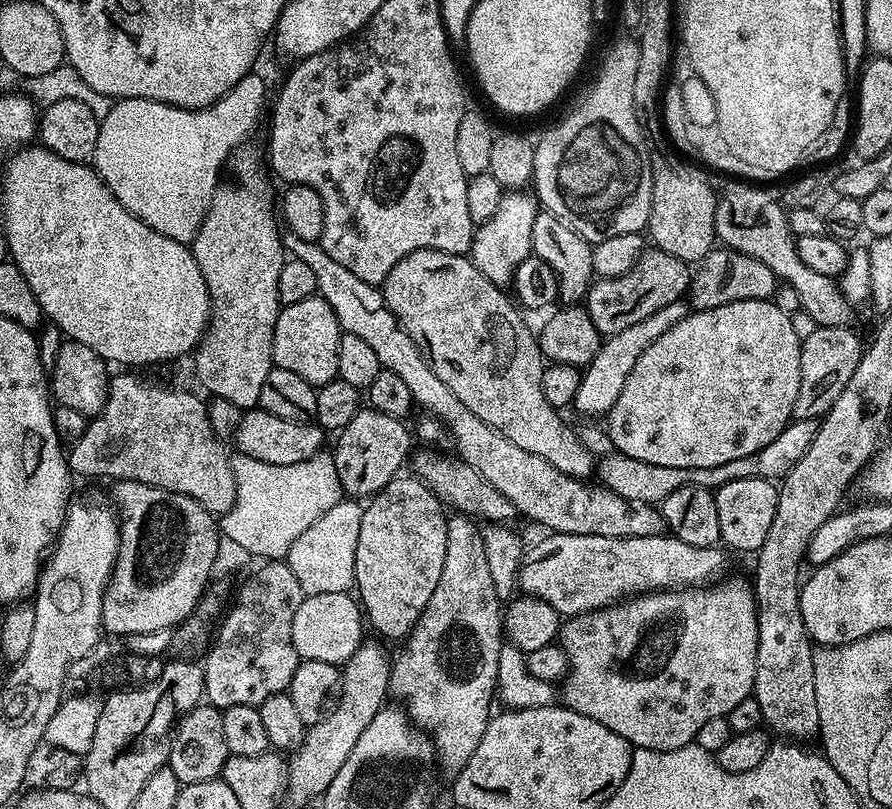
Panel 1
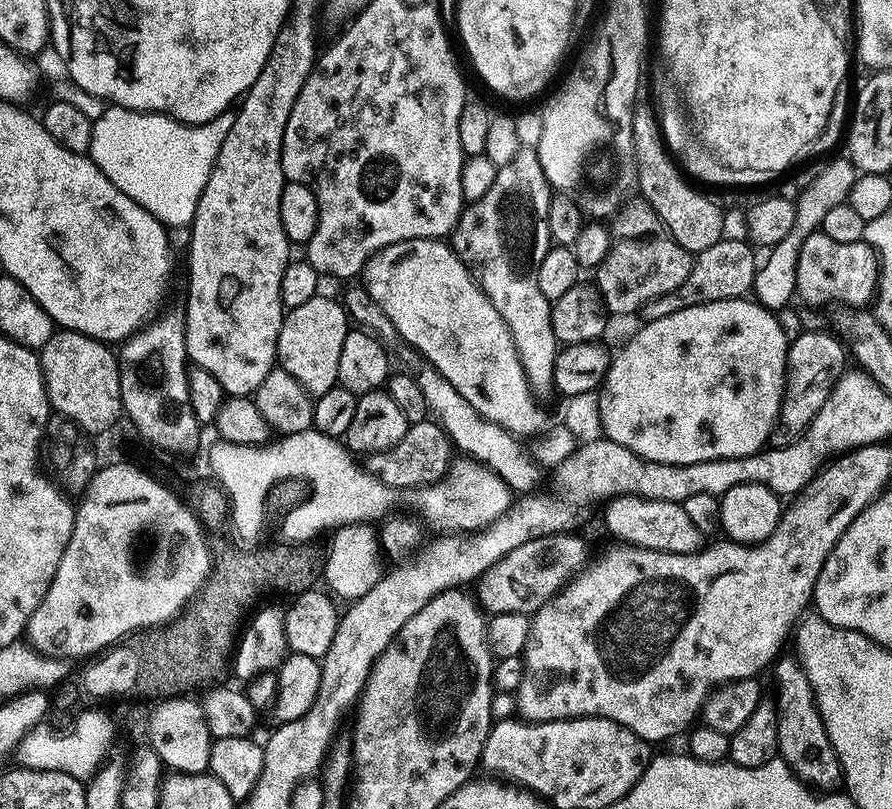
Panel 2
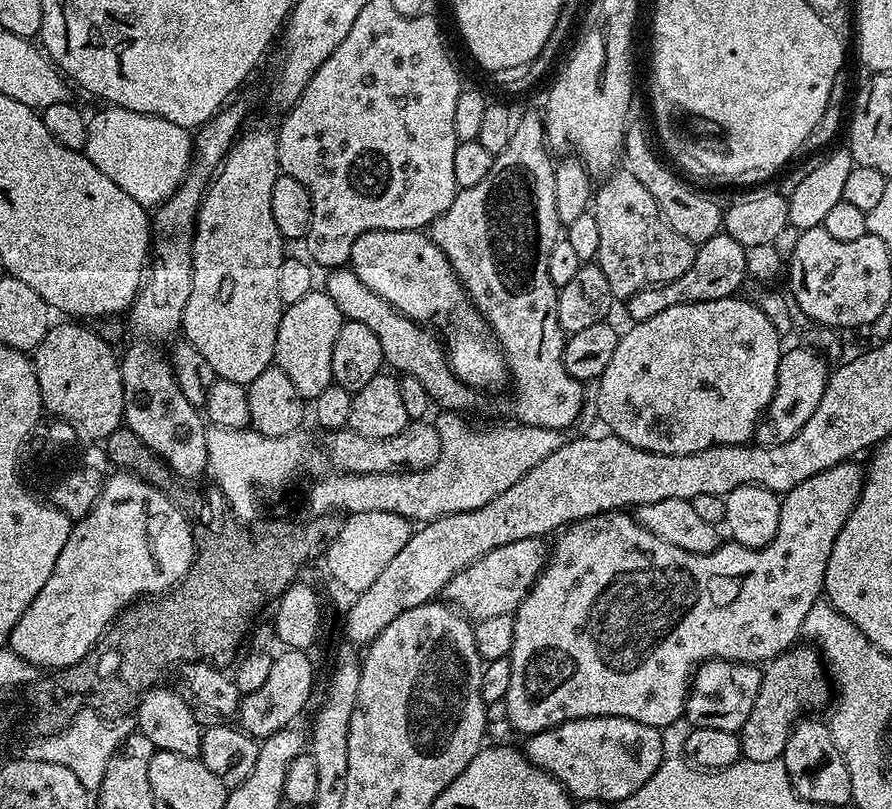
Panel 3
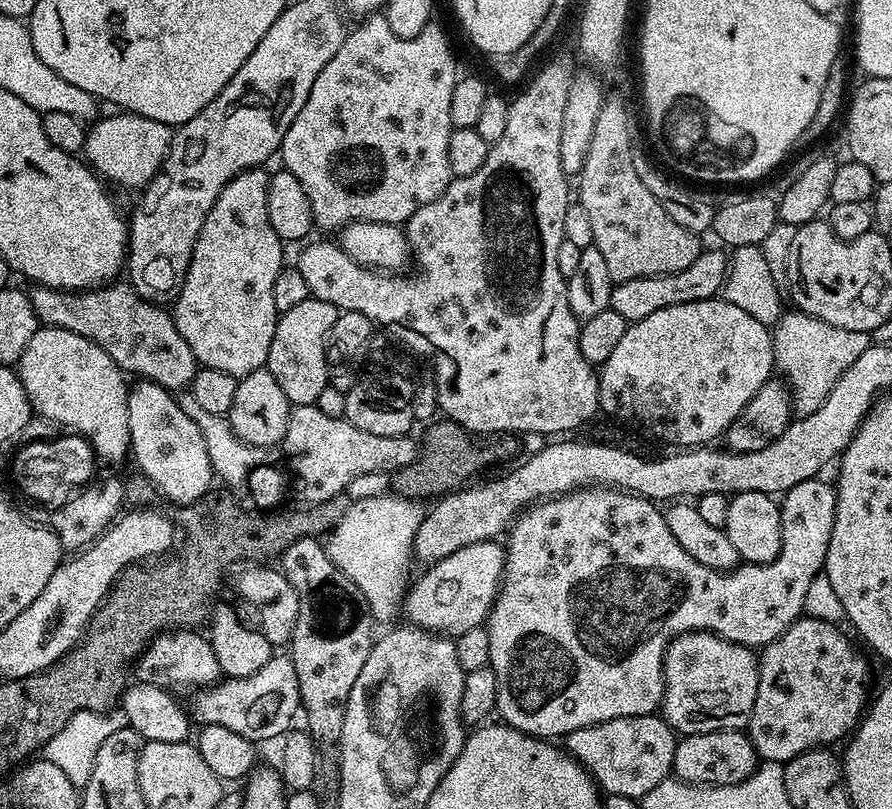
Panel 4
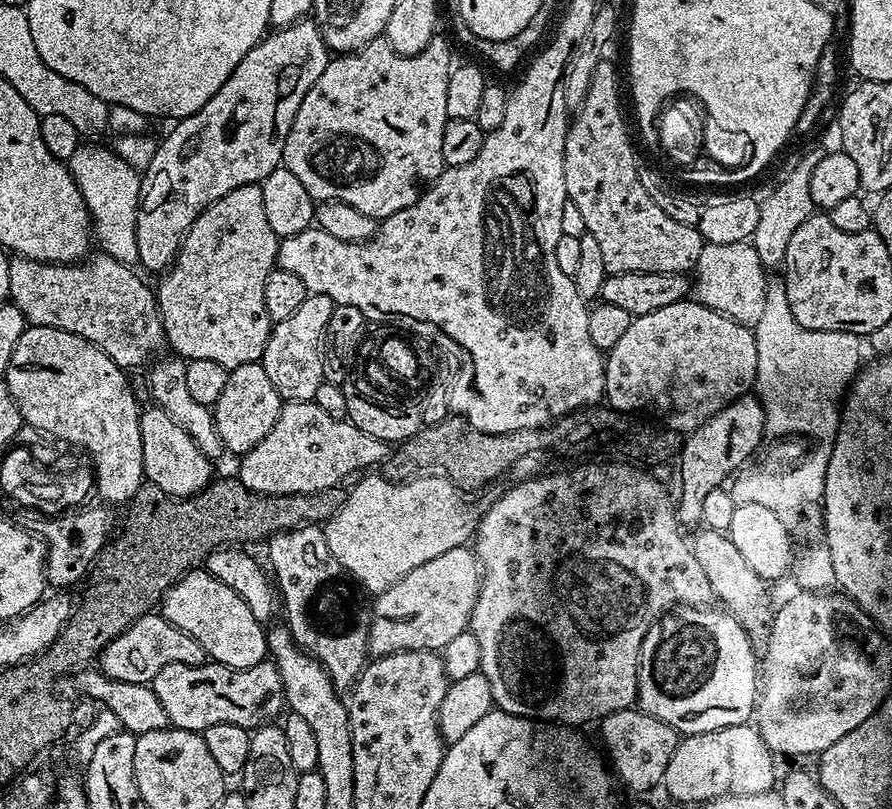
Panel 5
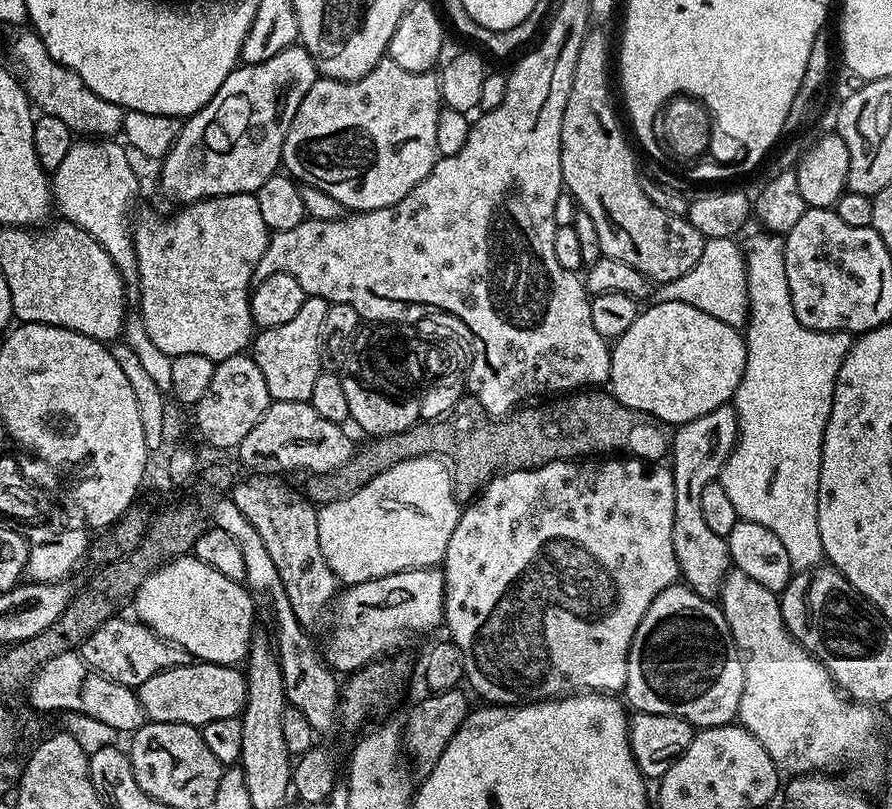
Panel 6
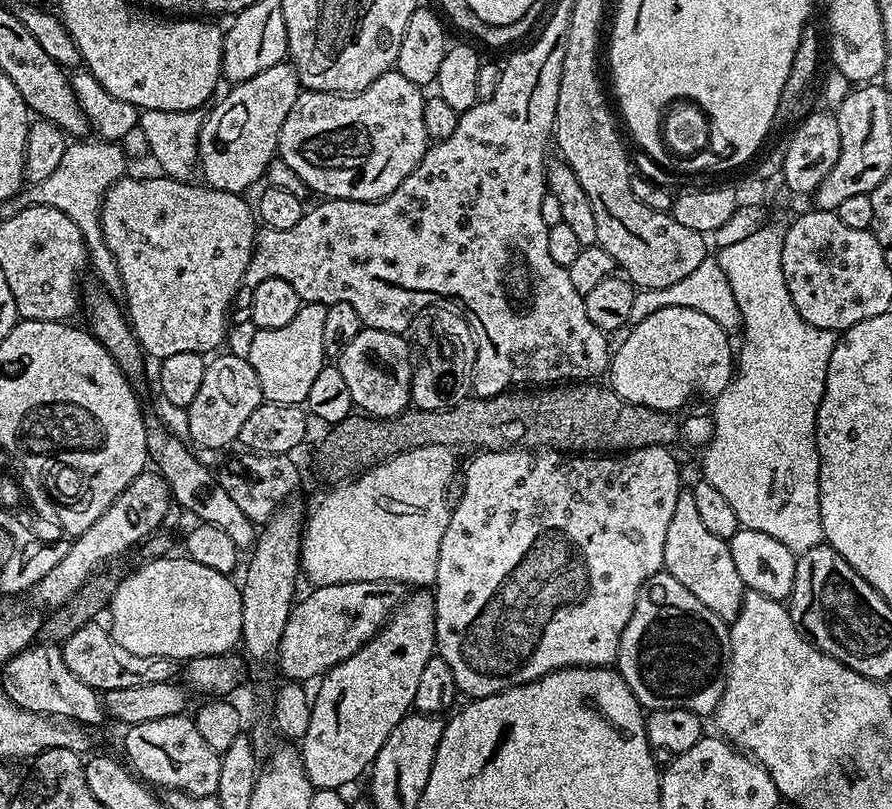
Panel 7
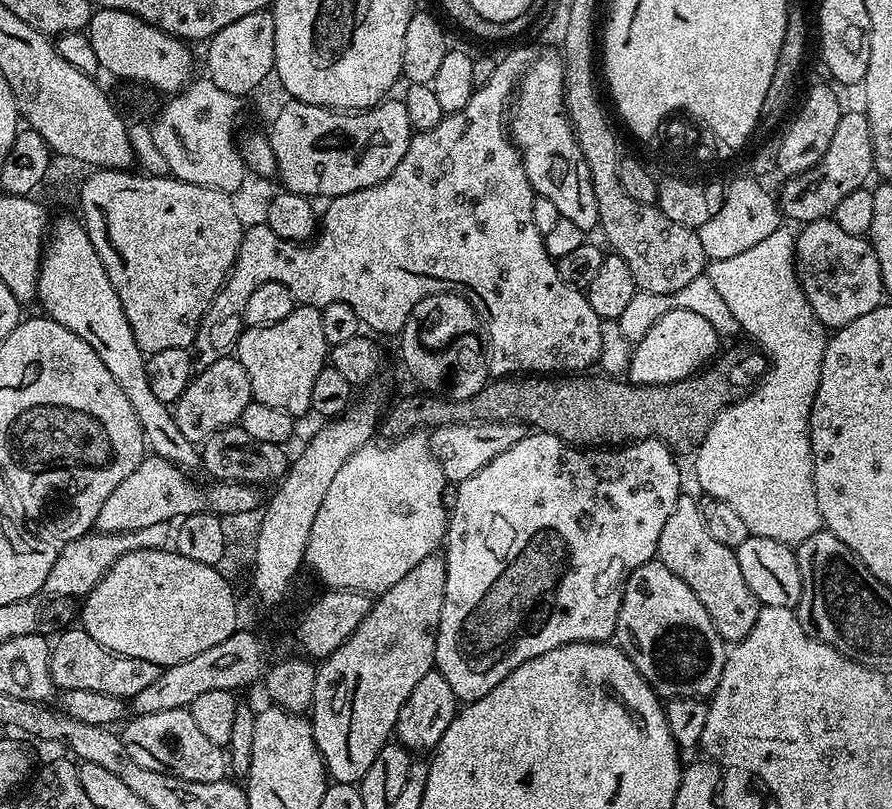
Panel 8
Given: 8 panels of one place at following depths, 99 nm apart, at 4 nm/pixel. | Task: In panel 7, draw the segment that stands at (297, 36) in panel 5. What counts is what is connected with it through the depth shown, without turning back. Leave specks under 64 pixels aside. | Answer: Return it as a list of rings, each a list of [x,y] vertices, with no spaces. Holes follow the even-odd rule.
[[[285,62],[227,90],[220,101],[217,99],[207,109],[201,124],[197,139],[198,172],[204,175],[203,183],[209,188],[244,194],[251,184],[265,179],[268,164],[280,147],[282,122],[286,122],[286,114],[290,114],[290,106],[294,106],[302,89],[295,68]]]

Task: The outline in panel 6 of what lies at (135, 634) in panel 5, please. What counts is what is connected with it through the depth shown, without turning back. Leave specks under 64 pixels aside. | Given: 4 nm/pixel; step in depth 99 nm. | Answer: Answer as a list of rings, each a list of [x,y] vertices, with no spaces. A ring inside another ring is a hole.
[[[113,618],[106,621],[90,638],[86,638],[78,651],[80,657],[88,663],[91,671],[110,678],[110,682],[118,682],[127,688],[138,689],[146,678],[154,678],[162,670],[170,670],[178,666],[193,663],[194,657],[177,644],[169,644],[158,634],[154,634],[147,626],[135,618],[120,620]]]

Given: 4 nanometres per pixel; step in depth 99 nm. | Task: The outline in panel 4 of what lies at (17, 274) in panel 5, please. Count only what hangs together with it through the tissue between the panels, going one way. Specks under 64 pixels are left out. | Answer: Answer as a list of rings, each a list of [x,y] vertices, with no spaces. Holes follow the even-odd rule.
[[[109,282],[99,288],[83,292],[64,292],[60,288],[44,288],[36,286],[30,292],[32,305],[37,321],[49,328],[70,330],[74,334],[82,334],[82,338],[93,340],[106,354],[110,354],[112,361],[120,367],[120,371],[133,377],[151,380],[153,384],[160,384],[171,393],[177,393],[178,388],[187,389],[191,385],[198,367],[194,358],[194,350],[186,343],[186,338],[178,334],[178,326],[172,320],[171,311],[159,304],[152,304],[142,298],[127,282]]]

